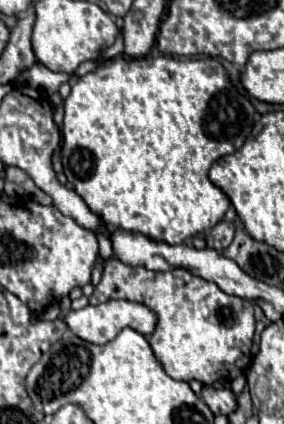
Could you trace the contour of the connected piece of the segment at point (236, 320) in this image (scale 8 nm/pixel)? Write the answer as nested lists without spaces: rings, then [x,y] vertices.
[[[109,258],[103,268],[103,278],[95,286],[93,296],[89,298],[91,304],[101,304],[107,300],[125,298],[129,302],[139,302],[153,310],[157,314],[157,326],[155,332],[149,336],[151,350],[155,358],[161,362],[163,370],[183,382],[197,380],[205,386],[211,386],[219,380],[233,380],[239,374],[245,374],[245,370],[251,364],[251,344],[255,334],[255,318],[253,318],[253,306],[249,300],[243,300],[239,296],[225,294],[215,282],[207,282],[189,270],[169,270],[169,272],[153,272],[145,266],[127,266],[119,262],[119,258]]]

